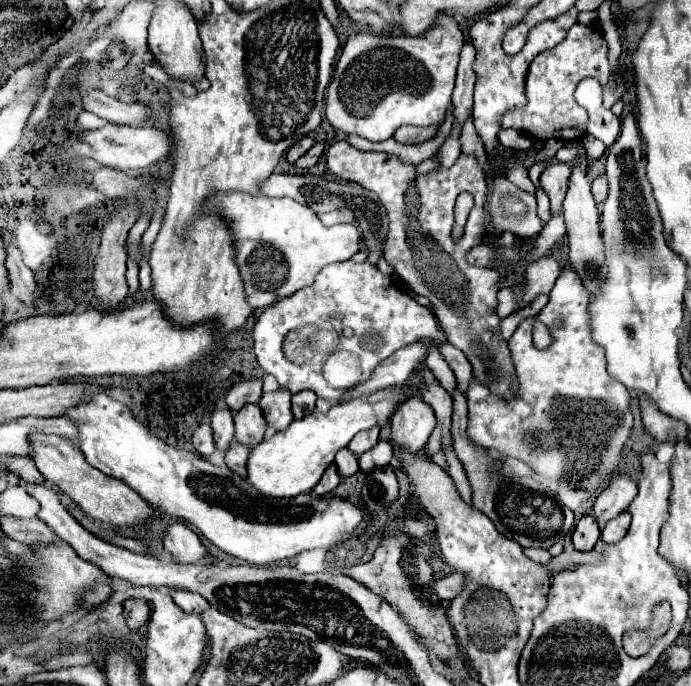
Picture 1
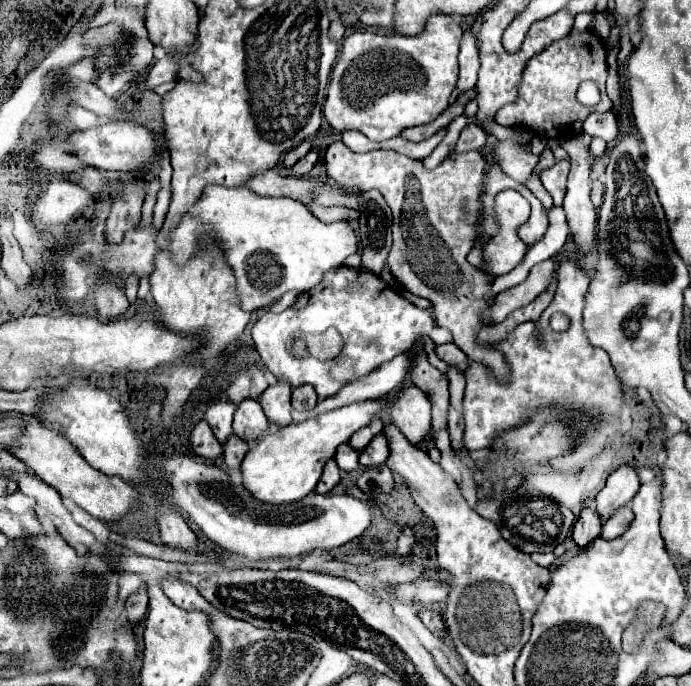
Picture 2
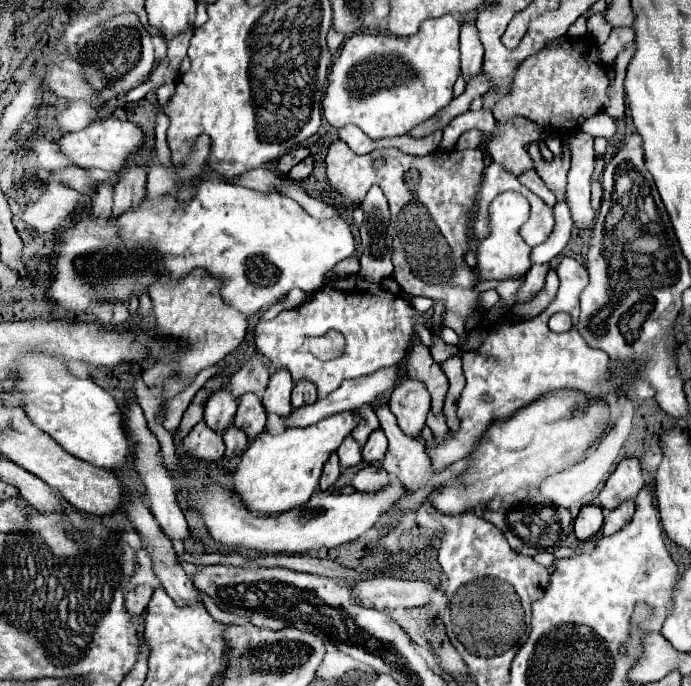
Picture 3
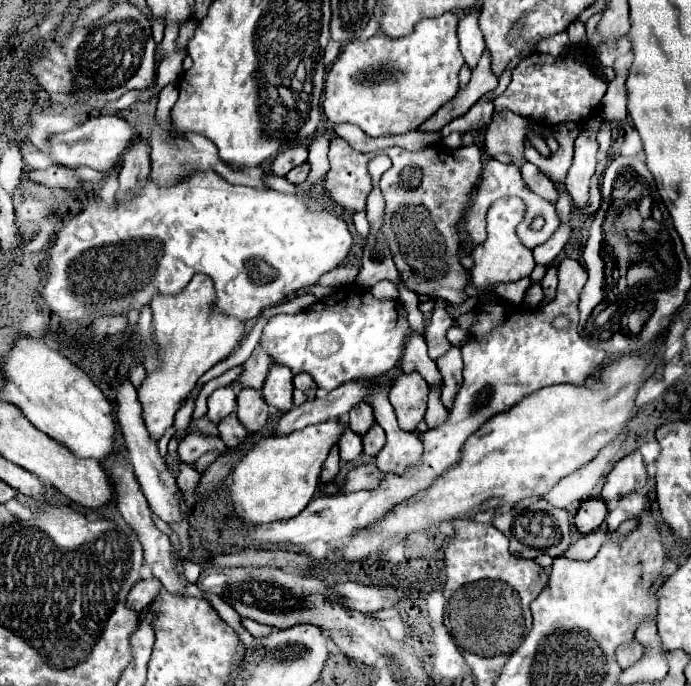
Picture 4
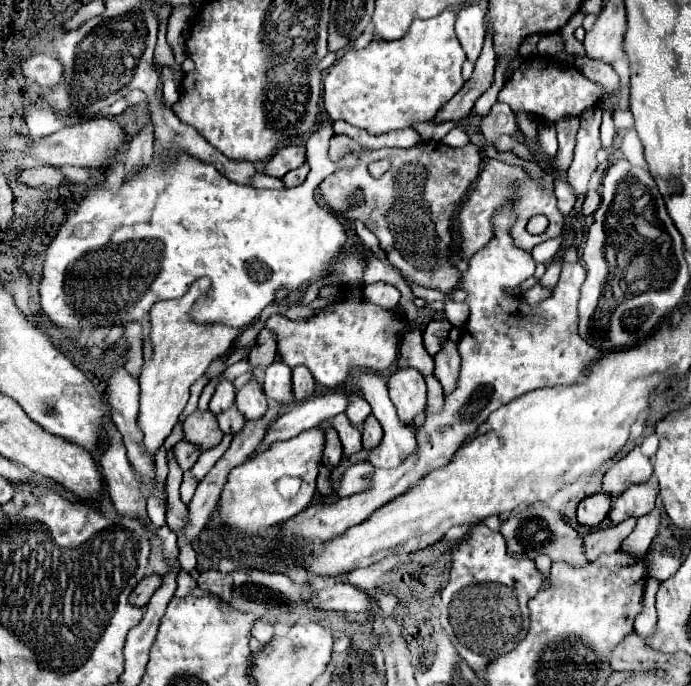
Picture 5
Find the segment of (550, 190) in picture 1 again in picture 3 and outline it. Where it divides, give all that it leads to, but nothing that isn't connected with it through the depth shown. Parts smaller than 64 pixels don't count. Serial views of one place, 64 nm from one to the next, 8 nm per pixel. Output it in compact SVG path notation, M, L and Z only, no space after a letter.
M564 138L562 154L560 156L554 156L550 162L541 157L539 149L540 142L542 141L538 140L537 143L532 142L528 147L528 152L534 162L536 172L548 184L548 188L556 194L556 198L560 202L560 200L564 200L564 194L566 194L566 184L564 182L566 182L566 174L568 174L568 168L570 168L568 138Z

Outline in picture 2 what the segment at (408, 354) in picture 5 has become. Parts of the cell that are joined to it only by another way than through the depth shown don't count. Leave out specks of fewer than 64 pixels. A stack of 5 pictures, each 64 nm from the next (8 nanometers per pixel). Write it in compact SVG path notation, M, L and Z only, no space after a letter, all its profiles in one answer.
M420 350L410 368L410 380L416 384L432 402L432 434L446 426L448 416L448 378L428 362L428 354Z

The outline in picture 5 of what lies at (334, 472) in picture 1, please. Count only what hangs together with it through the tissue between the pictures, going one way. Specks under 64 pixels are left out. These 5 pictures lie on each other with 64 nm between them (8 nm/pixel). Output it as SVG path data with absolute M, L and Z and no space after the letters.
M320 424L320 428L324 430L324 436L326 436L326 444L324 444L324 456L322 456L322 462L330 468L334 468L340 458L342 458L342 444L340 444L340 438L338 438L338 432L330 426L330 424Z

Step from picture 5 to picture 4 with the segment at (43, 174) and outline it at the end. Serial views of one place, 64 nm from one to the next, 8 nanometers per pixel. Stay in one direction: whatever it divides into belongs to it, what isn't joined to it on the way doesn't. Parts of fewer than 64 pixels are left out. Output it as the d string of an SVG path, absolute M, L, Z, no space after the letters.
M50 166L46 170L36 170L30 172L30 180L36 184L44 184L48 188L68 188L68 190L76 190L82 186L82 182L78 182L74 178L74 172L64 168L64 166Z

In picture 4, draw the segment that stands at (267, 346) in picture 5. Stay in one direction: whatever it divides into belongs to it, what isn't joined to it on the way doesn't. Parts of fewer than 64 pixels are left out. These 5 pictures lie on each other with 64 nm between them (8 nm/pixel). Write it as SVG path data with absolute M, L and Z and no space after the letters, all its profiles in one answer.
M258 344L254 348L252 356L244 362L244 372L242 372L242 376L238 380L242 382L244 388L262 390L266 374L270 370L270 364L272 364L272 358L268 358L268 352L264 352L262 344Z

